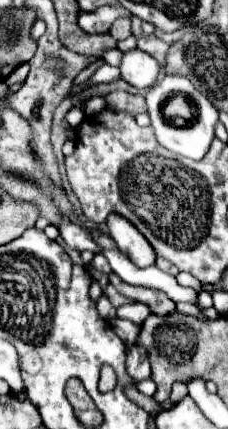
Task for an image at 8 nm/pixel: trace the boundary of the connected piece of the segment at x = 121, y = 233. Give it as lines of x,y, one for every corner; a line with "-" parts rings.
113,214
107,218
107,232
113,238
119,252
123,252
135,266
147,268
155,264
155,252
137,228
131,228
129,220

